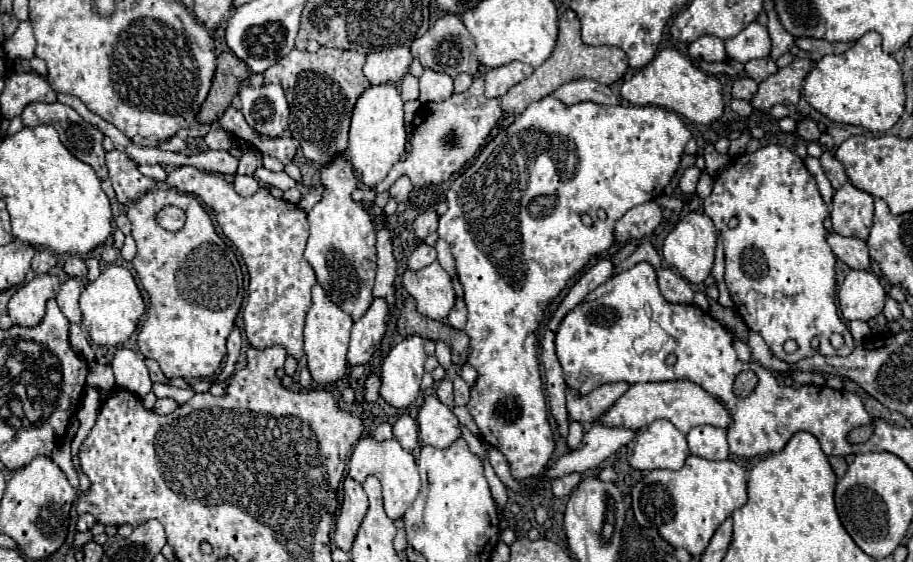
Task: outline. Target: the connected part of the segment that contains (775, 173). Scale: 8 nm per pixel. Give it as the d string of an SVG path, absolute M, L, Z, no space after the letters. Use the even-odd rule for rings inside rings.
M767 144L757 152L745 152L731 156L731 164L717 174L715 186L709 198L703 200L703 212L713 220L725 246L725 284L731 300L739 310L745 324L759 332L773 354L785 362L799 362L815 354L811 340L819 338L819 354L823 356L847 356L853 352L853 336L839 320L835 306L835 256L825 240L823 222L829 214L825 200L819 194L815 178L805 168L803 160L781 144ZM737 218L735 228L727 228L729 220ZM837 332L845 338L845 344L835 350L829 344L829 336ZM793 338L799 348L793 354L783 350L783 342Z

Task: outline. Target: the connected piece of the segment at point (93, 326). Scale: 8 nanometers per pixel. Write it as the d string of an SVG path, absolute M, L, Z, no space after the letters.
M109 264L101 276L87 284L81 294L81 310L83 310L83 328L87 330L93 344L99 346L119 346L129 340L129 336L137 330L139 318L145 312L145 302L135 284L133 274L125 266Z

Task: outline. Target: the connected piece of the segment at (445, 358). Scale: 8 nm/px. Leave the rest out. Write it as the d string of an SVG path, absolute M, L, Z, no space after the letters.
M437 342L437 352L435 352L439 364L447 370L451 366L451 354L449 354L449 344L445 342Z

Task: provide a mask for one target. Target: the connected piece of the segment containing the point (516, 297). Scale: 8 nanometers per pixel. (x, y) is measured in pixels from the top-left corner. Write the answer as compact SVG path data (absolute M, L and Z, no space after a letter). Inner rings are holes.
M551 94L529 104L525 108L523 114L519 114L515 118L515 122L501 130L475 158L475 162L453 180L449 192L447 192L447 206L449 210L439 218L439 236L447 240L447 244L451 246L455 264L457 264L457 276L463 284L465 290L465 304L469 310L469 318L467 318L467 326L465 326L465 334L471 338L469 342L469 352L467 352L467 362L479 372L479 378L475 382L475 386L471 388L471 400L467 404L473 420L477 422L483 438L497 450L501 450L511 466L511 474L515 480L529 480L533 476L539 476L547 462L553 456L555 450L555 440L553 440L553 428L549 424L549 412L547 412L547 404L545 404L545 396L543 396L543 384L541 384L541 374L539 374L539 362L537 362L537 350L535 350L535 330L543 318L545 308L559 296L559 292L567 286L567 282L571 280L571 276L575 276L583 266L589 264L589 260L595 254L603 254L607 252L613 244L615 244L615 222L631 208L645 204L653 198L659 198L663 194L663 188L669 184L671 176L675 174L675 170L679 168L685 144L691 140L691 132L687 130L685 122L675 114L675 112L665 112L665 108L659 106L601 106L595 102L579 102L573 106L567 106L563 102L559 102L557 98L553 98ZM603 208L607 212L607 218L601 220L597 216L597 210ZM585 212L593 218L591 226L583 226L583 222L579 220L579 214Z

